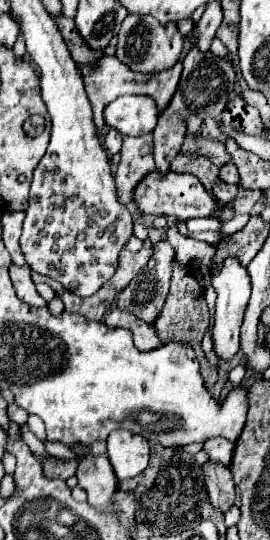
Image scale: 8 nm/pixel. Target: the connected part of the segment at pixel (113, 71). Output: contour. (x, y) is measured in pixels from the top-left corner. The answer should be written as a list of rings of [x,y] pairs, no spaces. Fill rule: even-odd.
[[[103,55],[99,57],[99,61],[95,61],[93,65],[89,63],[79,63],[77,65],[79,71],[81,71],[81,77],[85,81],[85,89],[87,89],[87,95],[89,95],[89,101],[93,105],[93,121],[95,125],[101,129],[104,127],[105,121],[103,117],[103,109],[107,103],[111,103],[113,99],[125,95],[125,93],[131,93],[131,95],[147,95],[151,97],[155,103],[157,103],[157,109],[159,113],[169,105],[175,89],[177,89],[177,83],[179,83],[179,75],[181,75],[181,63],[177,63],[173,69],[167,69],[167,71],[161,71],[161,73],[153,73],[153,75],[143,75],[143,73],[135,73],[131,71],[129,67],[125,67],[123,63],[119,63],[117,57],[113,55]]]

